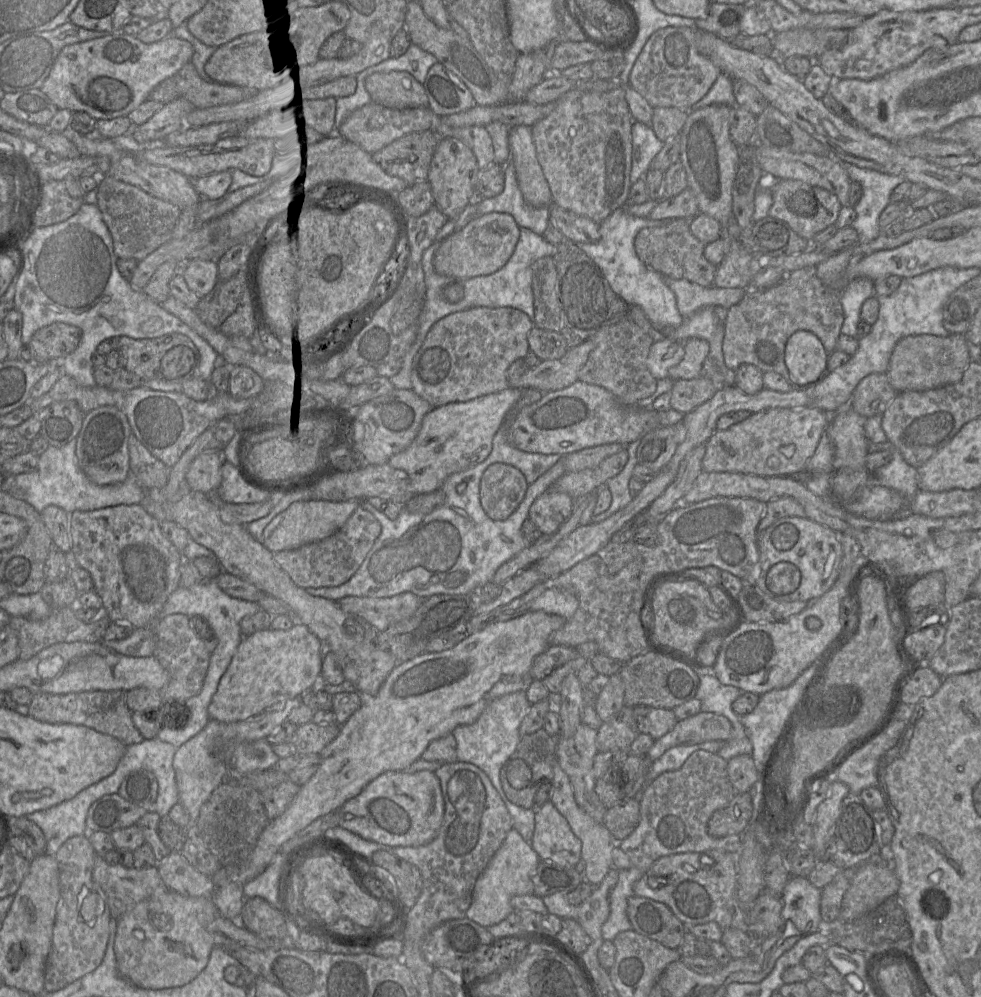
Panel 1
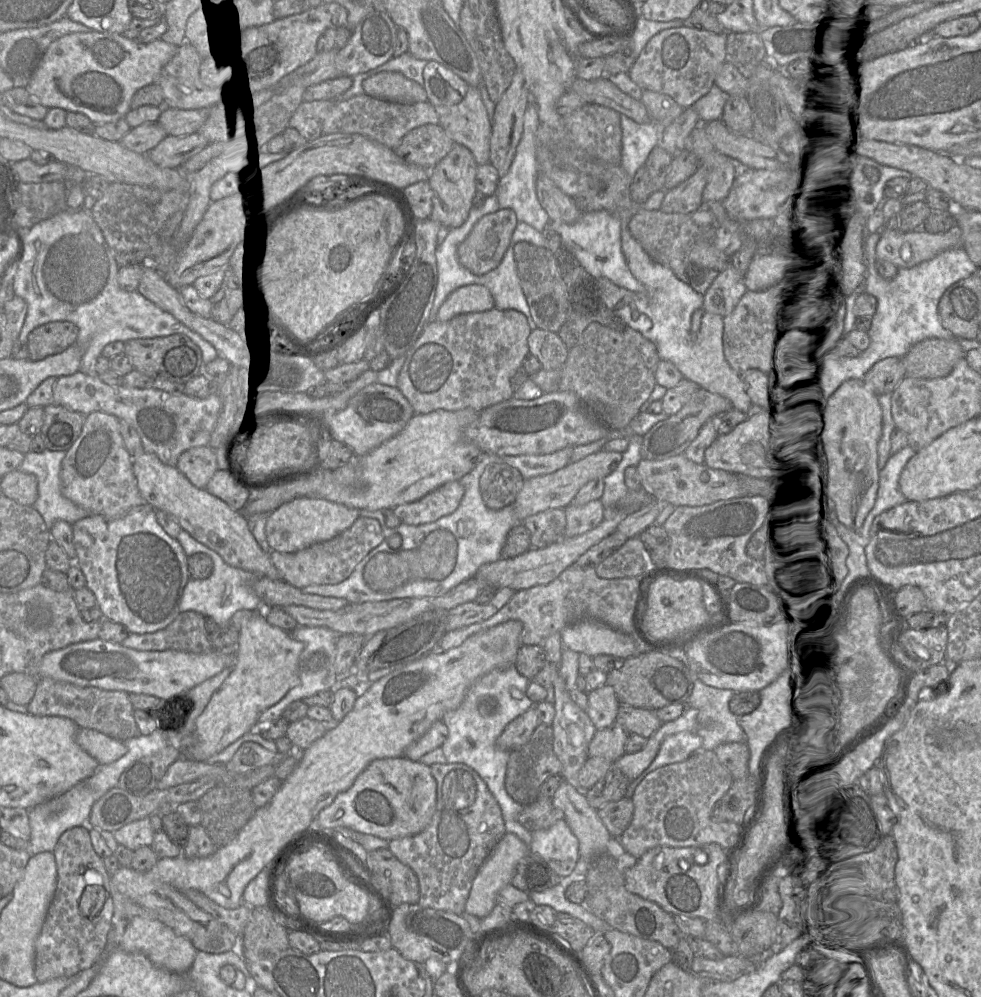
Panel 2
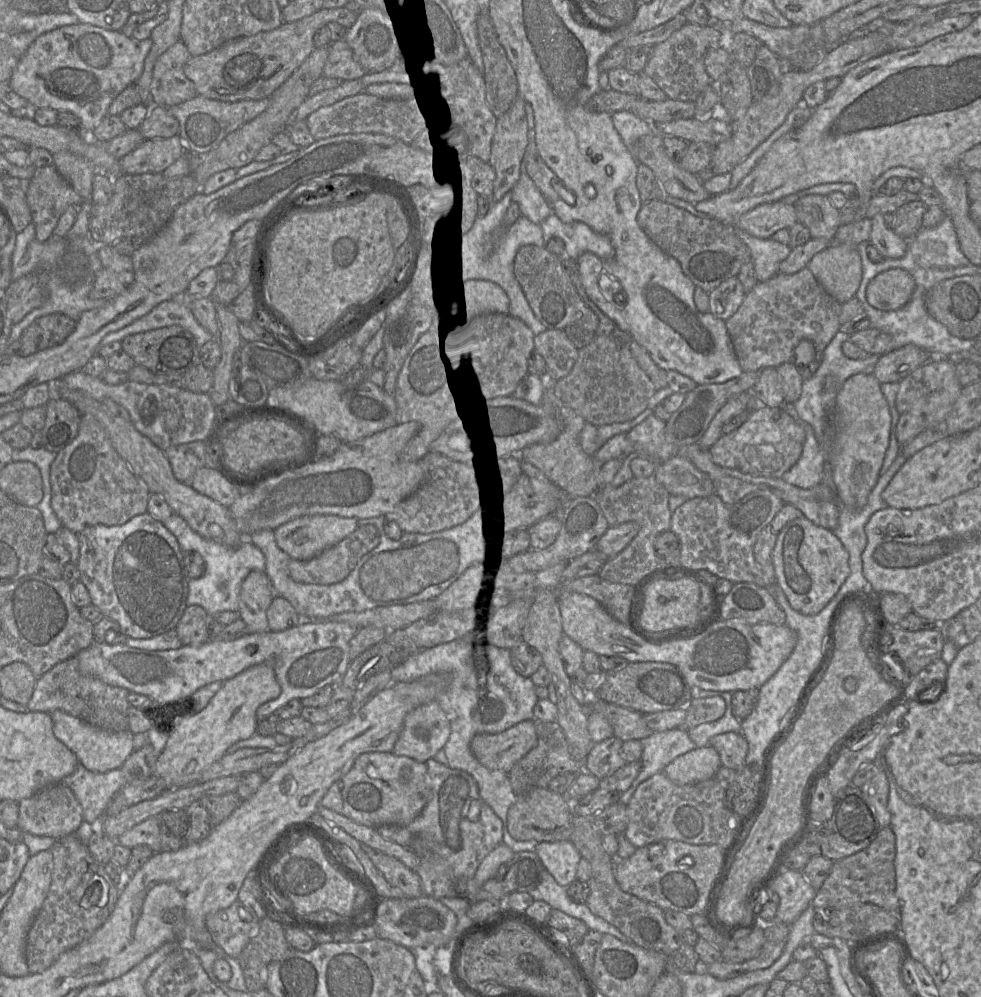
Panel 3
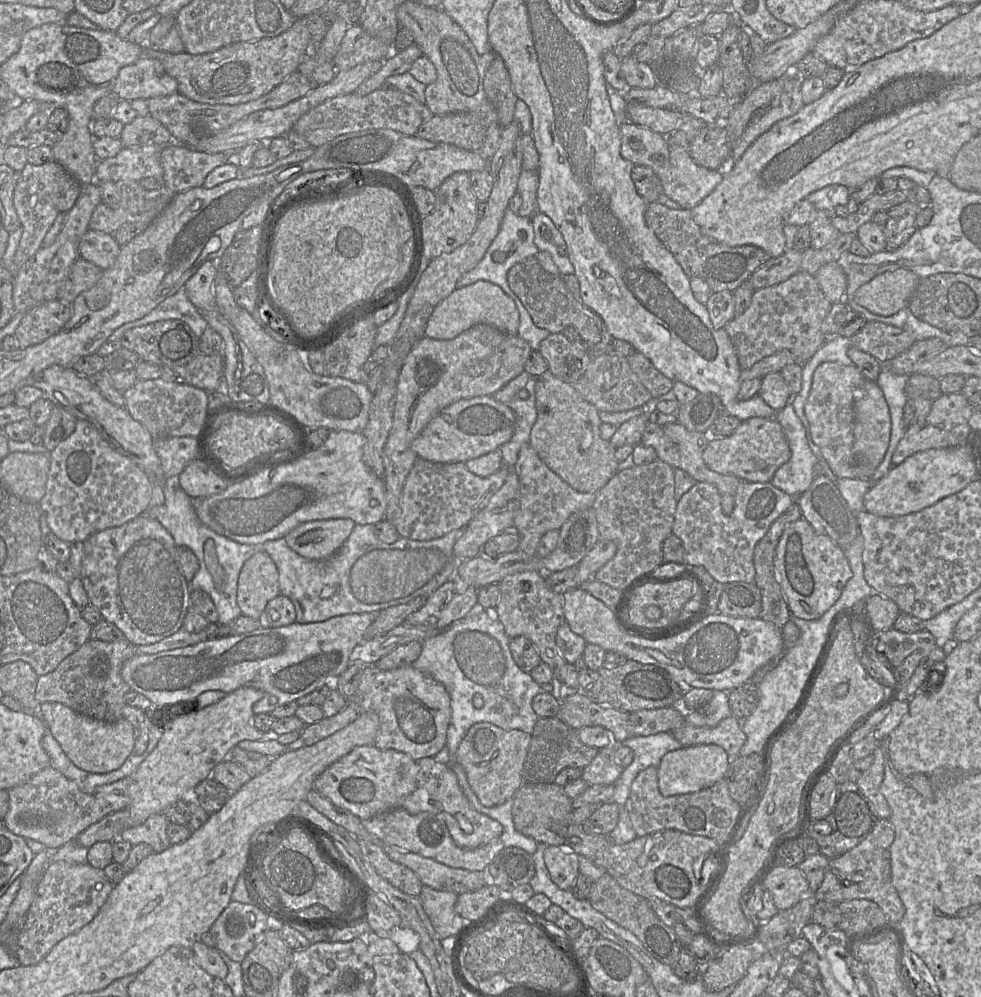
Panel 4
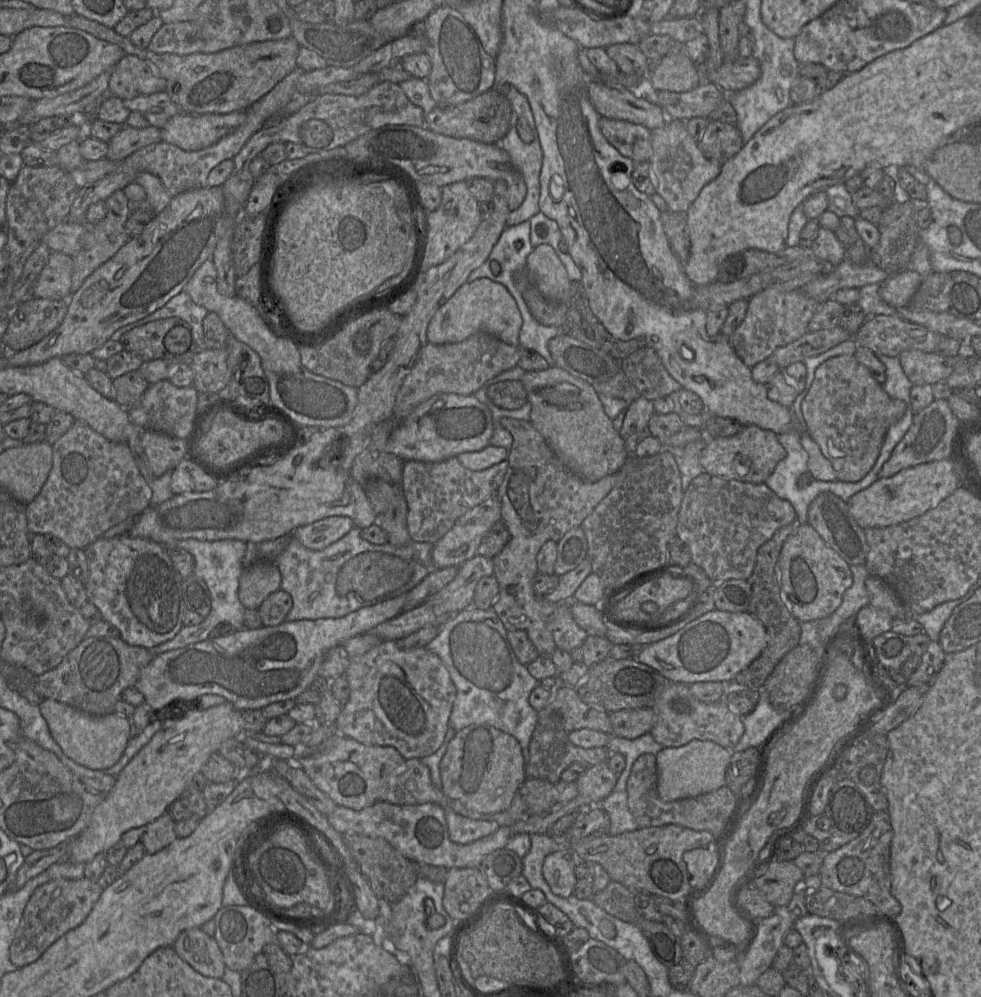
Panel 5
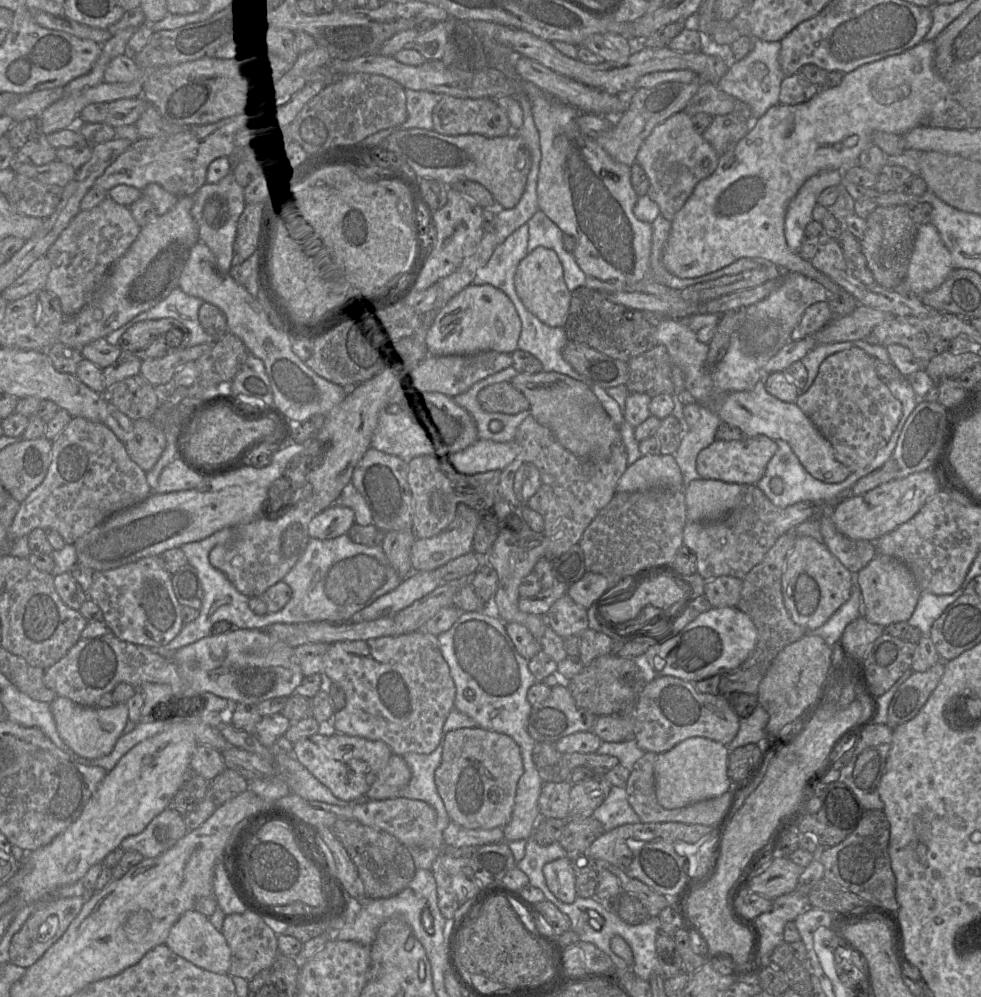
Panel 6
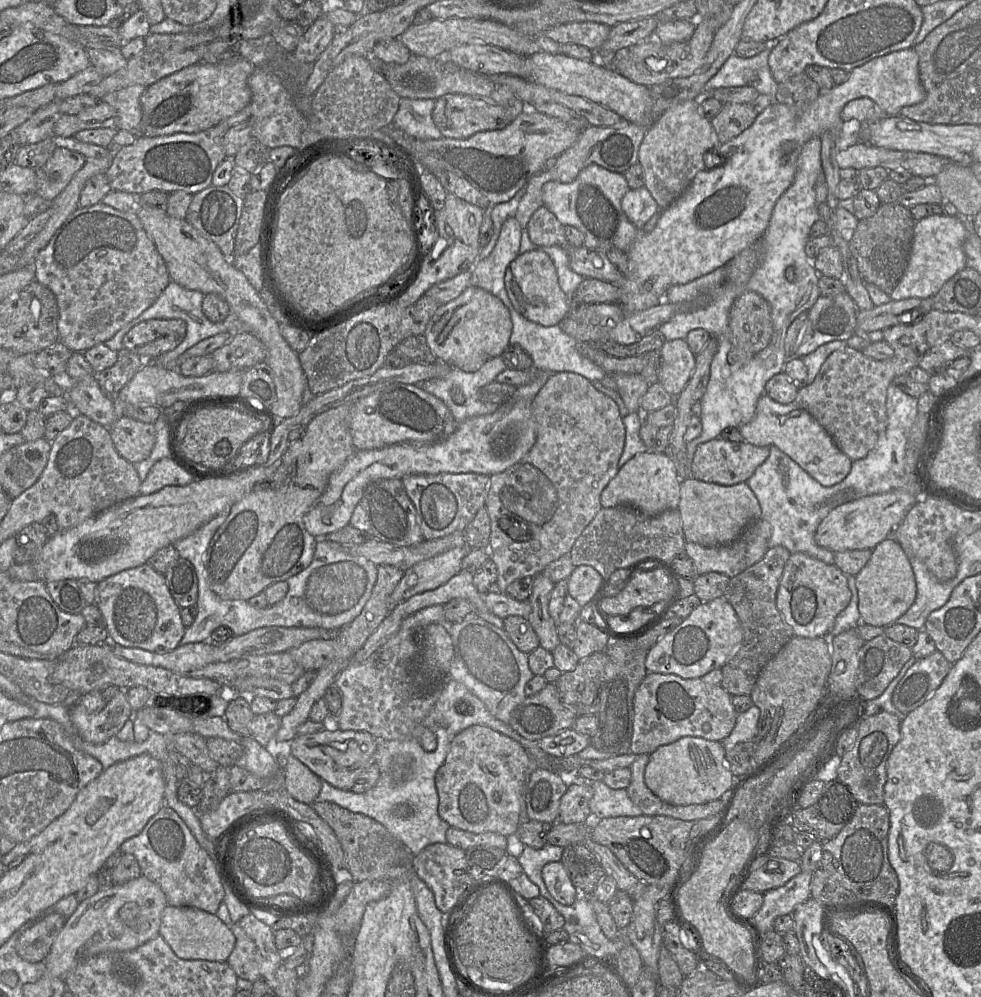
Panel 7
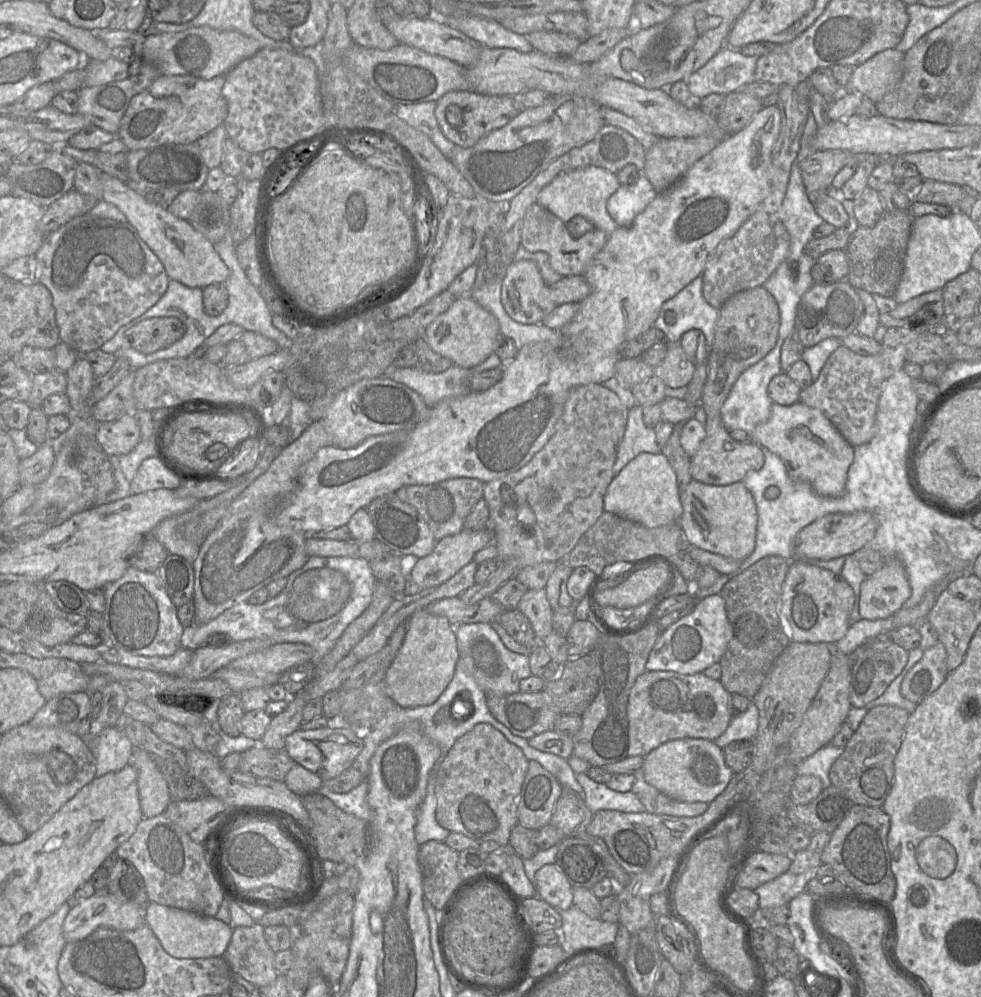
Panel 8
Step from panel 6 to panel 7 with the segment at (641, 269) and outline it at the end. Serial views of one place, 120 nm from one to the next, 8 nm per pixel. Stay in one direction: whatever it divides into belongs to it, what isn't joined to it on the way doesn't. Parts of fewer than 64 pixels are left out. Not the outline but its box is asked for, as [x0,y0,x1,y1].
[543,164,640,252]

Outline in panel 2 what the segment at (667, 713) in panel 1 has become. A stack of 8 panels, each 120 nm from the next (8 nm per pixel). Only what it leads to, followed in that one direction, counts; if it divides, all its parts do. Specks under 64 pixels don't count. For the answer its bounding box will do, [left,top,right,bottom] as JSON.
[616,705,663,738]

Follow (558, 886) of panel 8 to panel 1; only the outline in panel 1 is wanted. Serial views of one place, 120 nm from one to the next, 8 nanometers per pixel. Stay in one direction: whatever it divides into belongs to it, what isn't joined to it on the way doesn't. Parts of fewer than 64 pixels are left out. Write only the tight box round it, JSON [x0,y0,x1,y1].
[531,800,581,867]

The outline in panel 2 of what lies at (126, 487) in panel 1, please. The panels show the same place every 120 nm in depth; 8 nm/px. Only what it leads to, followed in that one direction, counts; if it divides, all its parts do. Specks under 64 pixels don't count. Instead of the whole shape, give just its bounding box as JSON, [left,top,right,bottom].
[17,449,89,529]

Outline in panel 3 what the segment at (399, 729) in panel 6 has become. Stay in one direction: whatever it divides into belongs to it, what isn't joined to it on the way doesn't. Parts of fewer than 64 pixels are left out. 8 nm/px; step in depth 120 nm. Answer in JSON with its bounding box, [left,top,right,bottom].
[391,700,450,763]

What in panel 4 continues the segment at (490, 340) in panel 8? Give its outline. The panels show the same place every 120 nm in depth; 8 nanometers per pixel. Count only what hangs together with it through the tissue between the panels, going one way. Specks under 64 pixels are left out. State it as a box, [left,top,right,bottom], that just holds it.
[425,280,519,340]

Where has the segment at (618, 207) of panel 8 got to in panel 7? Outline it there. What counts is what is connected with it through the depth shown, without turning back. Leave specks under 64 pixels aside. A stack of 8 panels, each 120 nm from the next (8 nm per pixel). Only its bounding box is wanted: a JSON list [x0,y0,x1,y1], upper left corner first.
[621,186,660,230]

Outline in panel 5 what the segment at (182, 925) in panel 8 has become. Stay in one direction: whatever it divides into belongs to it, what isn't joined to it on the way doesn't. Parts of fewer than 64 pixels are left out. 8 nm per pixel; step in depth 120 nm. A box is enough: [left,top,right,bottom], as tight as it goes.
[172,928,226,979]

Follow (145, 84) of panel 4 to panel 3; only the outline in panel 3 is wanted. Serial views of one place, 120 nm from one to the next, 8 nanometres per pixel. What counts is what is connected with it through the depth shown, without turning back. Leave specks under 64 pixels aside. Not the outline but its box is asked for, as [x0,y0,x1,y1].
[149,41,198,107]

